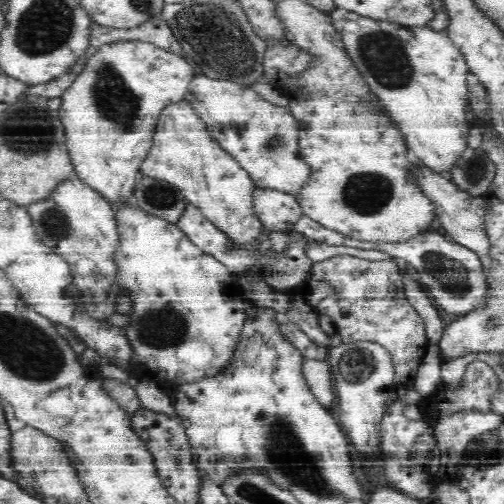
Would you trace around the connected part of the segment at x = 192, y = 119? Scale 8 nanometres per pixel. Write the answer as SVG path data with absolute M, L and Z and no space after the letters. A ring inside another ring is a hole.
M188 101L173 102L162 109L155 126L153 142L146 158L141 162L139 172L143 177L177 186L188 204L199 208L216 226L226 231L229 238L237 239L237 242L250 242L256 234L261 234L263 224L253 209L253 194L258 188L257 183L238 159L213 139L207 125Z

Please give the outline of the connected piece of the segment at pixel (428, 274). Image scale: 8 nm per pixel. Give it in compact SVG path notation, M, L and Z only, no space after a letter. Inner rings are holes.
M424 230L406 240L394 240L394 242L374 240L374 250L394 254L398 258L404 258L406 263L416 266L422 276L420 286L428 292L430 299L434 298L437 306L440 306L444 312L465 317L475 310L484 308L489 298L489 285L487 284L486 268L483 266L478 252L470 250L469 247L462 246L456 241L451 241L448 237L445 240L424 240L422 232Z

